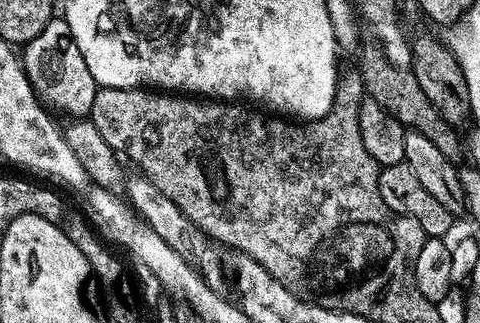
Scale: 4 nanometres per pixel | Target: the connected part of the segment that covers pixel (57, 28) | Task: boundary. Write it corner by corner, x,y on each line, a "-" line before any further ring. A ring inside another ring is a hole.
65,18
51,19
32,42
25,44
23,51
26,52
21,52
20,58
28,81
34,94
51,112
63,111
66,115
74,115
70,117
89,116
99,85
92,73
88,73
88,65
84,65
84,57
80,49
76,49
76,41

